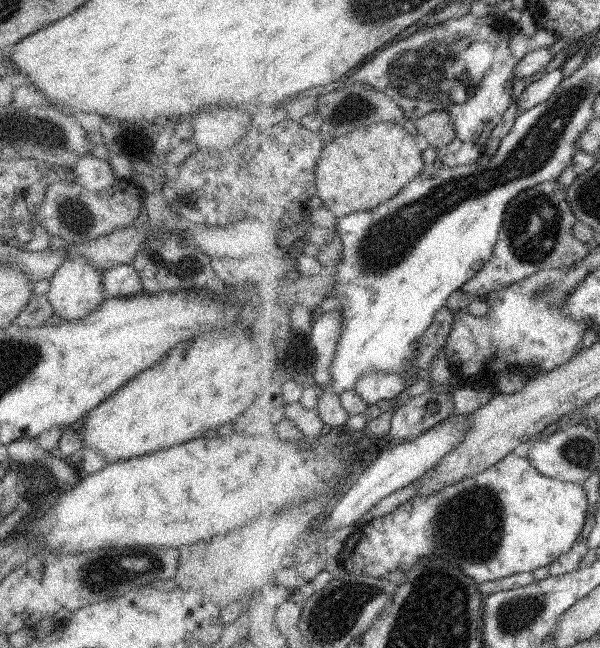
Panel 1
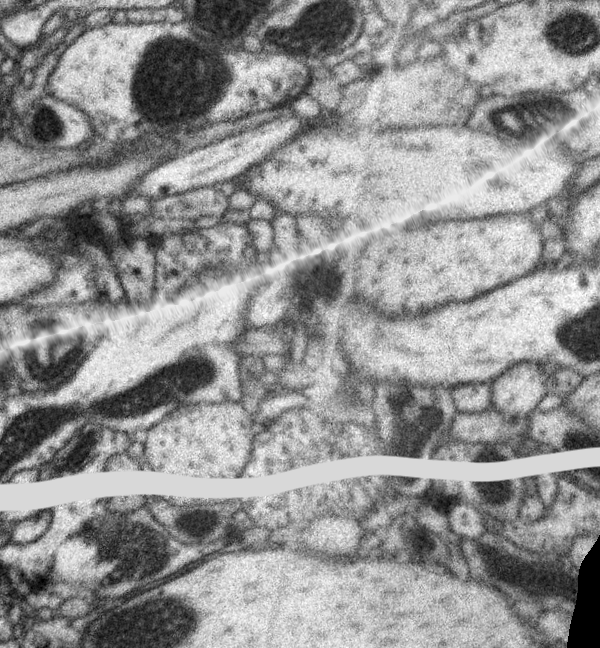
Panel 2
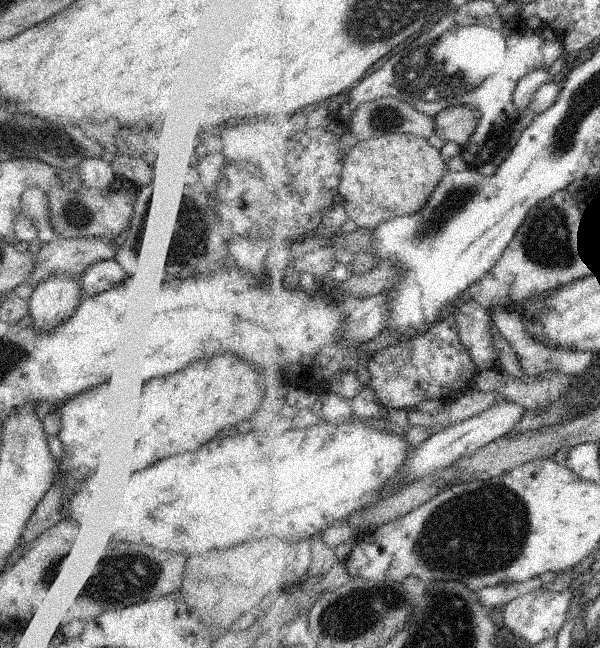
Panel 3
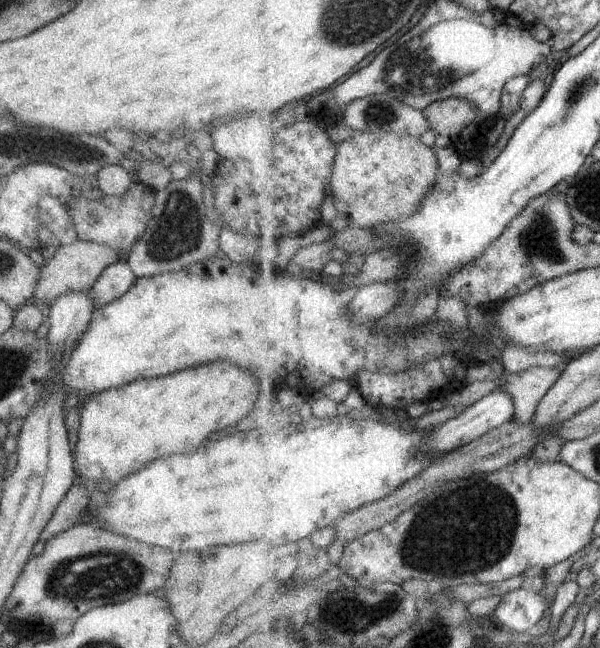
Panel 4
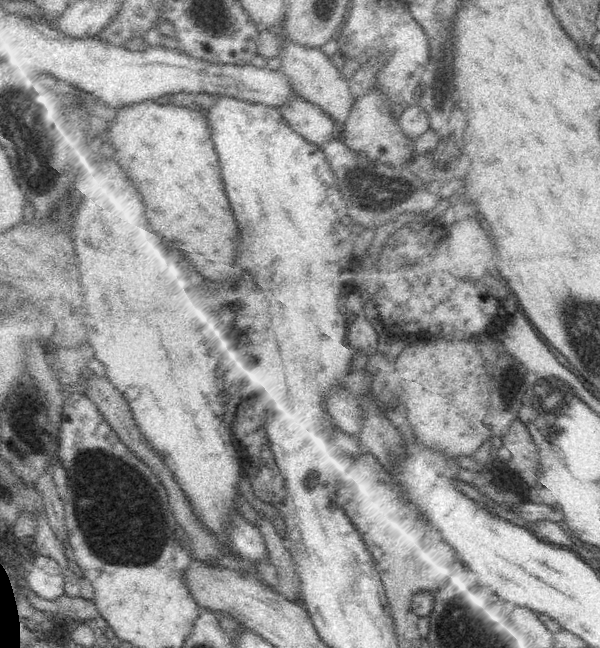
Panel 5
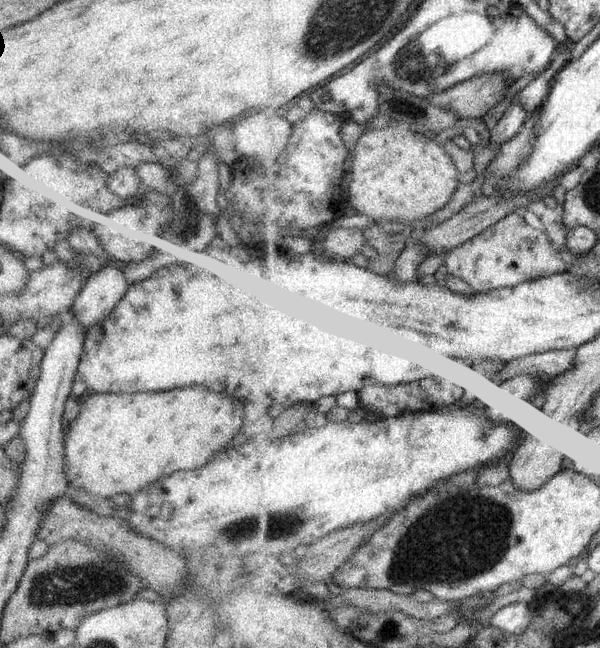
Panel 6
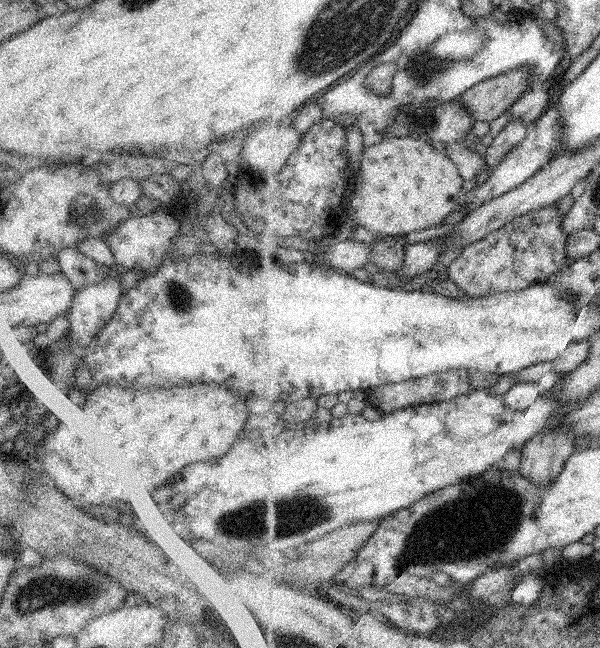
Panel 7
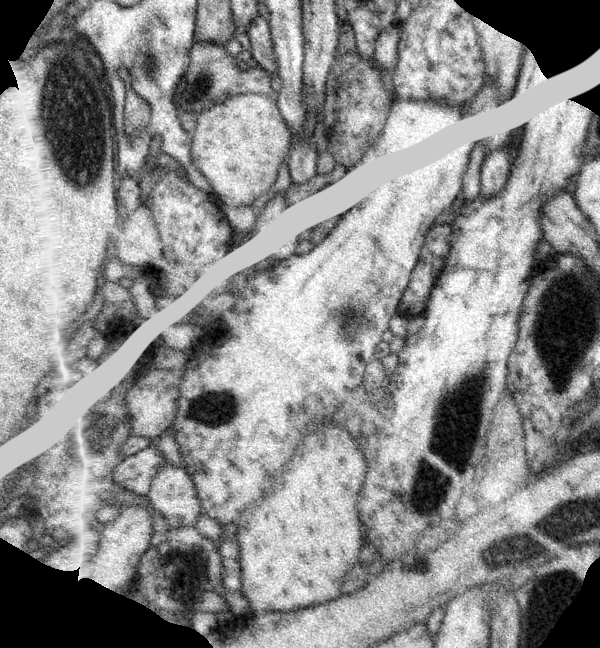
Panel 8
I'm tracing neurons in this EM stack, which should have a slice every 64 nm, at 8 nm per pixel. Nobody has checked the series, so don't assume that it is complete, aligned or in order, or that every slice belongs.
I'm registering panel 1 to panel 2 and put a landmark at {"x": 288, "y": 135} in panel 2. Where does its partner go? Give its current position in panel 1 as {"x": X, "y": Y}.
{"x": 348, "y": 500}

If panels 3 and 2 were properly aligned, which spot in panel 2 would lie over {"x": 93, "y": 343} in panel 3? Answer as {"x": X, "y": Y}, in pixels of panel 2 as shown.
{"x": 495, "y": 331}

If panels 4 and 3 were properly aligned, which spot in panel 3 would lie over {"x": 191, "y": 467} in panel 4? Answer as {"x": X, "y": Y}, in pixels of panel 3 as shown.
{"x": 199, "y": 469}

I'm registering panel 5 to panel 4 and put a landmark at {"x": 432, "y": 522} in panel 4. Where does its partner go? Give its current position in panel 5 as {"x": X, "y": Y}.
{"x": 124, "y": 482}

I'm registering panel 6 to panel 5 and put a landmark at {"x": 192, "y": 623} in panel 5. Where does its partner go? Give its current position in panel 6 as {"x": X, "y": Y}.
{"x": 573, "y": 479}

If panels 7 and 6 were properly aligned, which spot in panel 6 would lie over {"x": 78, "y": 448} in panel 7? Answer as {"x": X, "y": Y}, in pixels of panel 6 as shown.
{"x": 87, "y": 442}

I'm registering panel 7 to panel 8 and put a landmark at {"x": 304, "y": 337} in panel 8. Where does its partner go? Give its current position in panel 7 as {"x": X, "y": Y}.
{"x": 294, "y": 332}

